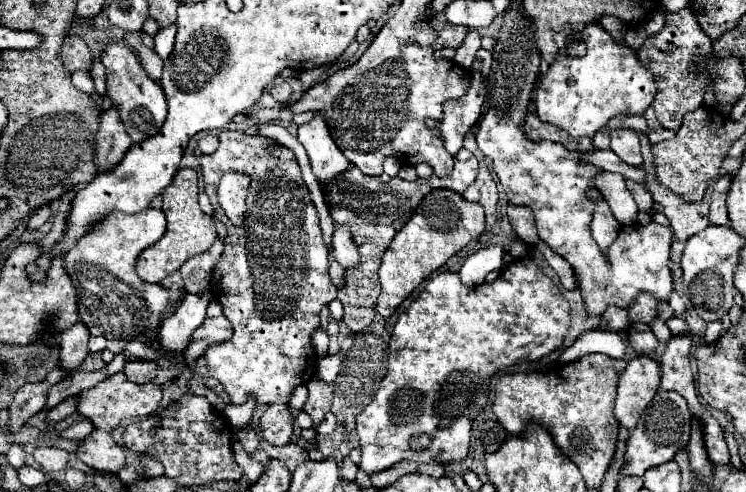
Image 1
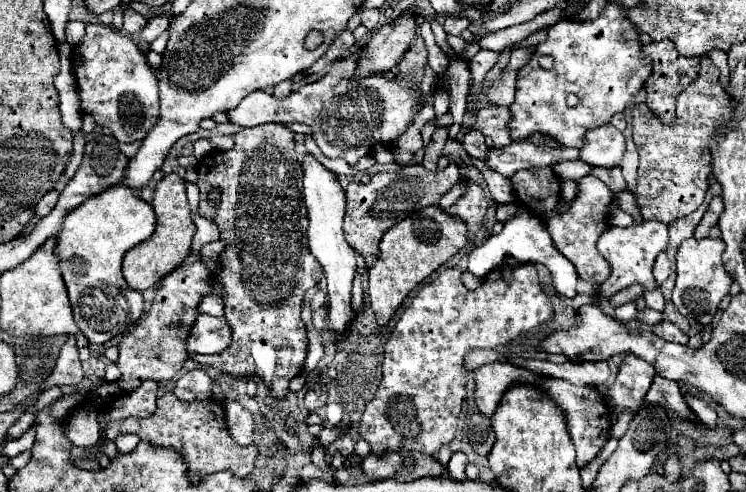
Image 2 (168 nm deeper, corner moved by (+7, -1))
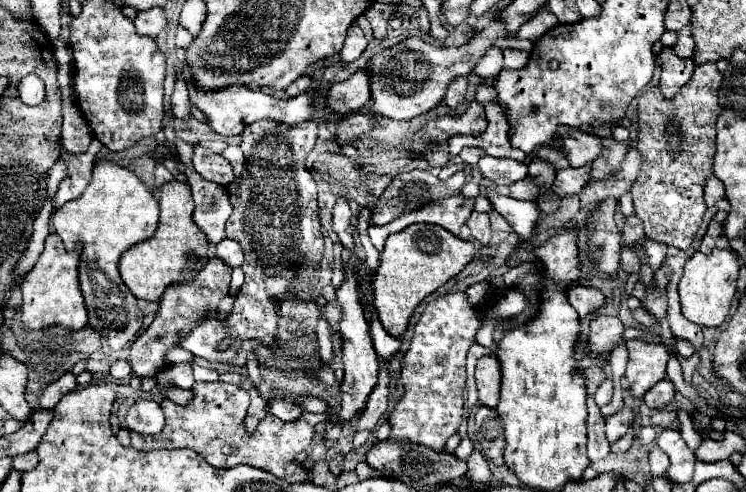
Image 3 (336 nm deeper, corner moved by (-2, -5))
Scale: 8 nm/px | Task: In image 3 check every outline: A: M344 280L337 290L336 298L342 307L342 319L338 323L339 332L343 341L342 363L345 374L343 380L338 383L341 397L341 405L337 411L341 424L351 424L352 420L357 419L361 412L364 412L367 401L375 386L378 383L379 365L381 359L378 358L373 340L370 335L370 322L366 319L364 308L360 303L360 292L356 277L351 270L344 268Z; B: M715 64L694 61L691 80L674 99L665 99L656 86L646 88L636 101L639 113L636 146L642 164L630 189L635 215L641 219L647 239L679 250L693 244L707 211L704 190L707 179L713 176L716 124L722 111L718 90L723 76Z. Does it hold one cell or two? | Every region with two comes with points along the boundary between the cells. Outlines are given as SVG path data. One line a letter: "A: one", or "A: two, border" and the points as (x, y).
A: one
B: one

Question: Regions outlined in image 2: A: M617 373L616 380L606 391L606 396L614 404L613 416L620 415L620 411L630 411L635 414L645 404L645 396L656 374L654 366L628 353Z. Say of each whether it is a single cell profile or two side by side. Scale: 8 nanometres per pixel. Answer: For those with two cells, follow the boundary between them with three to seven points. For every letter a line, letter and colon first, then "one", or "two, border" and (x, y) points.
A: one

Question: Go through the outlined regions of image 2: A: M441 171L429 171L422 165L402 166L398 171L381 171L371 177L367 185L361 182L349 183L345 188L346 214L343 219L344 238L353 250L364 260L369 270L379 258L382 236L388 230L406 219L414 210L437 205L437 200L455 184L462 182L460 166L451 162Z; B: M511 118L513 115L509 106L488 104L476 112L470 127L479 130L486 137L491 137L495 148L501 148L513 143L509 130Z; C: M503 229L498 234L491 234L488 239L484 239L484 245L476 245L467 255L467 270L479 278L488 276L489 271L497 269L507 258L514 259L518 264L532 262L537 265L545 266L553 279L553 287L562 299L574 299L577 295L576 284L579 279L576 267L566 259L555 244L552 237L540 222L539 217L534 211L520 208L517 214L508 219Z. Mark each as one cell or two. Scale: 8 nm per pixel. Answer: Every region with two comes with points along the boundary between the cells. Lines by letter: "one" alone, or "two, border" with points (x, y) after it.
A: one
B: one
C: one

